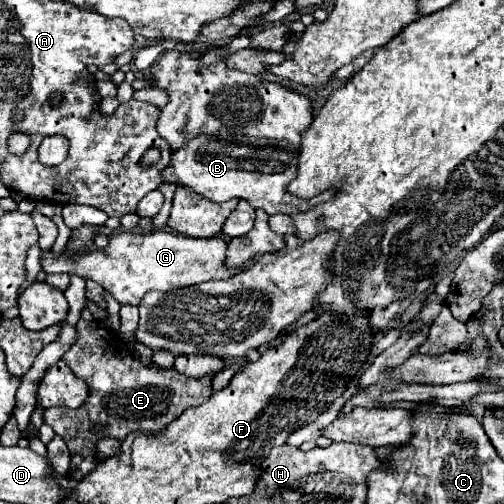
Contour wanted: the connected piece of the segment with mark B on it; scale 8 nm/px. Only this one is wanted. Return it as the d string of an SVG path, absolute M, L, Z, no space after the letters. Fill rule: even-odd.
M196 137L188 141L182 149L172 153L170 163L160 171L160 175L164 183L176 183L188 187L190 191L214 203L224 203L228 199L246 199L254 209L262 209L268 215L274 213L288 215L306 211L310 205L324 203L334 195L334 191L326 191L306 201L286 193L286 185L296 177L296 169L298 169L298 159L292 153L278 153L276 149L272 153L272 149L258 149L252 145L242 145L220 137L216 139Z

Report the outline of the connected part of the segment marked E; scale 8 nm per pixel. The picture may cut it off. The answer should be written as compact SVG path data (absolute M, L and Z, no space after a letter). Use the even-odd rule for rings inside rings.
M80 319L76 329L78 329L76 345L72 345L72 349L68 349L68 353L62 359L76 377L82 377L86 381L88 399L78 409L48 407L48 409L44 409L42 417L44 417L44 423L48 423L56 431L56 435L60 435L64 439L64 443L68 445L70 457L72 457L70 477L74 481L80 481L84 475L88 475L98 465L98 461L94 457L96 441L100 441L104 437L124 439L128 433L134 433L134 431L160 433L168 423L178 419L188 407L196 407L196 405L202 405L204 401L208 401L208 397L212 395L212 377L192 379L192 377L184 377L182 373L176 373L174 369L166 371L166 369L160 369L158 365L146 367L132 353L124 351L122 339L114 331L108 331L100 321Z

